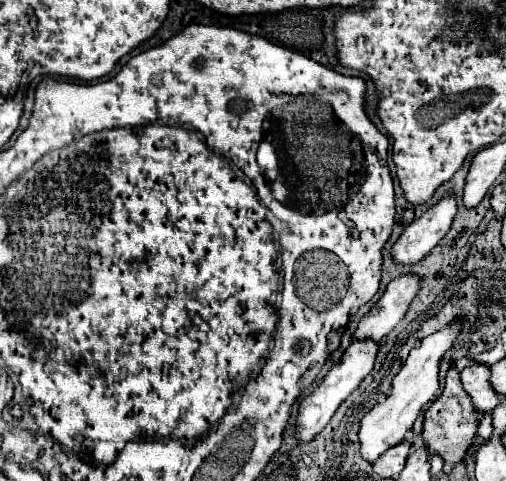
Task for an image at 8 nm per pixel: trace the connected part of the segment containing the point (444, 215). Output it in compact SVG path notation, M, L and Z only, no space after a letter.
M449 192L405 228L401 238L391 248L395 262L415 264L423 256L427 256L449 232L455 216L457 216L457 196L455 192Z

